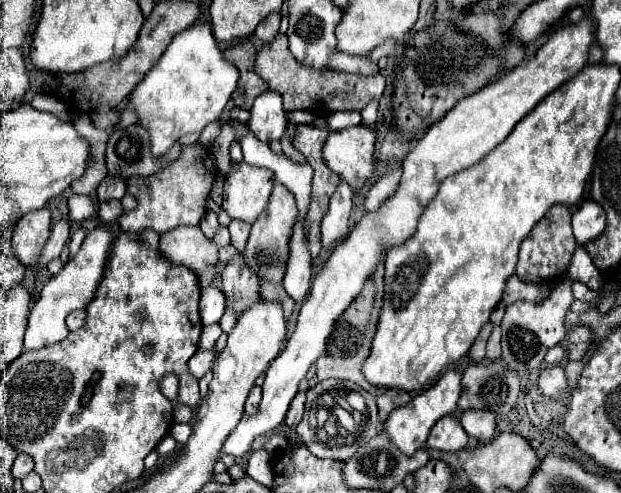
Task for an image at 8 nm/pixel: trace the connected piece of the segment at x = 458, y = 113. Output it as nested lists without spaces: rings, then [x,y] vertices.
[[[584,16],[578,24],[564,26],[552,34],[552,38],[536,52],[534,58],[522,62],[518,68],[504,74],[498,82],[482,88],[480,92],[462,98],[444,118],[434,122],[428,132],[416,140],[414,148],[408,152],[408,156],[402,162],[402,182],[392,198],[376,210],[368,212],[356,228],[348,234],[348,238],[332,252],[328,262],[322,266],[322,270],[314,276],[312,290],[300,310],[296,330],[290,336],[286,348],[280,352],[276,360],[270,362],[270,368],[266,372],[264,380],[264,396],[260,402],[260,408],[252,416],[242,416],[240,424],[230,432],[230,436],[224,440],[224,446],[220,450],[220,456],[232,454],[234,458],[244,458],[248,452],[252,452],[252,444],[256,438],[274,432],[288,412],[288,406],[292,398],[298,392],[300,380],[306,376],[310,364],[314,364],[320,356],[326,354],[326,340],[332,332],[334,320],[342,314],[342,310],[348,308],[348,304],[360,294],[364,282],[370,278],[372,270],[376,268],[380,252],[386,250],[386,246],[402,244],[406,238],[412,236],[418,216],[422,214],[428,200],[434,198],[438,184],[468,166],[472,166],[476,160],[484,158],[494,146],[506,140],[506,136],[512,132],[512,128],[550,92],[554,92],[562,82],[578,74],[586,66],[588,58],[588,46],[594,40],[594,24],[590,16]]]

